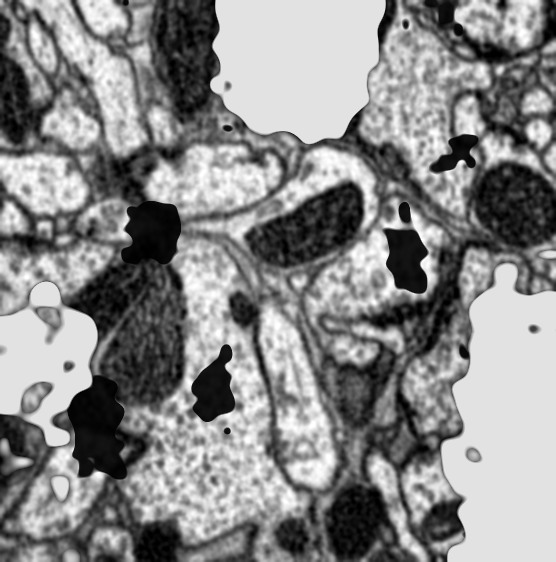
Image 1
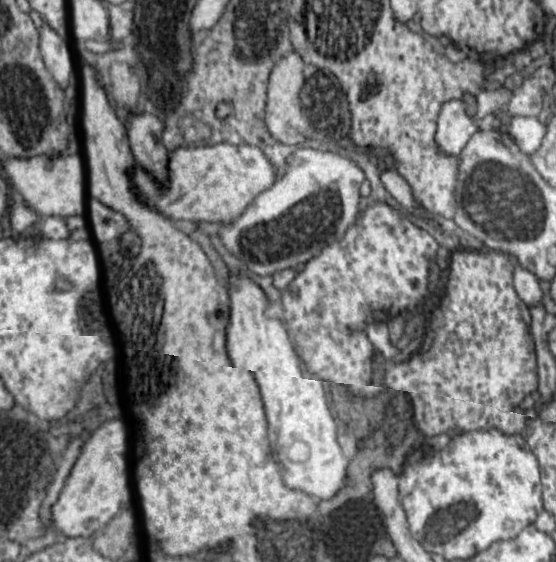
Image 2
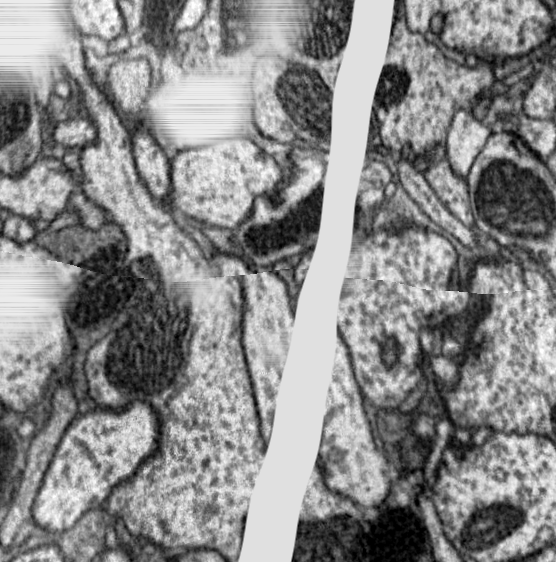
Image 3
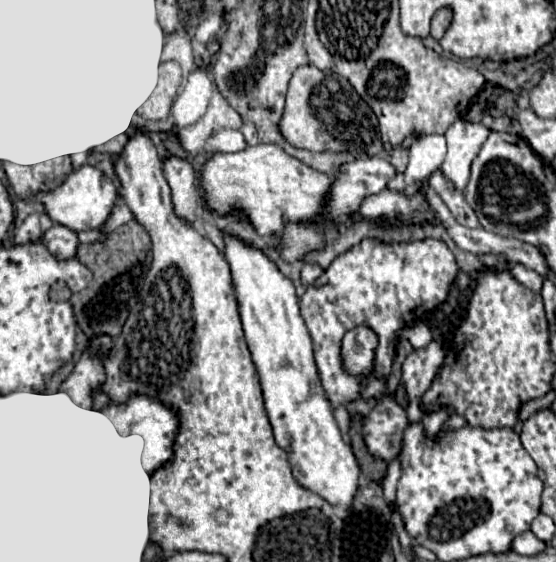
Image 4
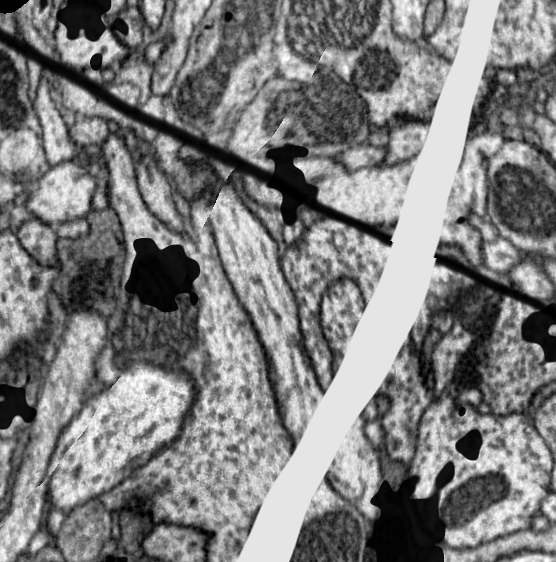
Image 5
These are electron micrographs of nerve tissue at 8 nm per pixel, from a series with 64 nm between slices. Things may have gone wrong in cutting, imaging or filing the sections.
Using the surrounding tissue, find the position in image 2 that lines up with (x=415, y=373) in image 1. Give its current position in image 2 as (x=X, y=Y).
(x=401, y=373)

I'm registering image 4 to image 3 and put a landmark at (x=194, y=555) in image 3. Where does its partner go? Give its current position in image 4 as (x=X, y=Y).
(x=205, y=559)

